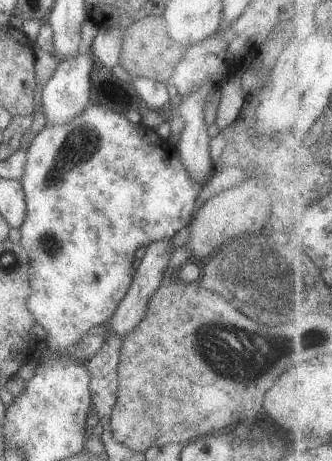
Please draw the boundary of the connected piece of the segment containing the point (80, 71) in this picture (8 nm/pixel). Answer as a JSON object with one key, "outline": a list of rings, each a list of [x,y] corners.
{"outline":[[[78,54],[75,57],[69,57],[65,61],[57,64],[51,77],[42,87],[40,100],[43,113],[45,113],[44,125],[65,125],[67,121],[71,121],[73,117],[77,117],[77,113],[89,105],[92,95],[89,87],[89,74],[92,70],[93,57],[86,54]]]}

